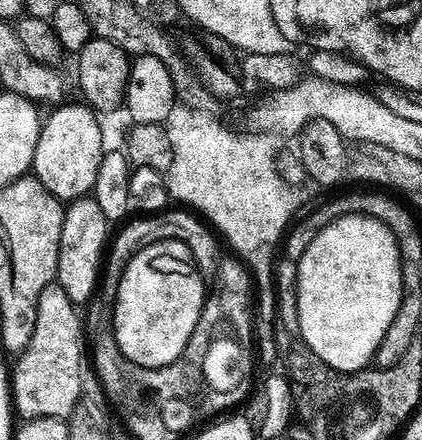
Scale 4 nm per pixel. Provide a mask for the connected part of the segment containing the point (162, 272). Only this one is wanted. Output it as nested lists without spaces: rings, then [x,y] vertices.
[[[167,240],[155,242],[147,246],[131,258],[122,272],[118,284],[118,292],[113,304],[111,317],[112,334],[118,342],[119,350],[139,366],[162,368],[175,362],[183,354],[191,334],[195,330],[195,322],[199,322],[199,314],[205,301],[205,282],[201,273],[193,265],[191,250],[183,241]]]

